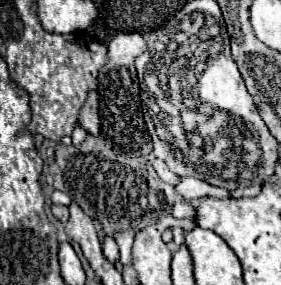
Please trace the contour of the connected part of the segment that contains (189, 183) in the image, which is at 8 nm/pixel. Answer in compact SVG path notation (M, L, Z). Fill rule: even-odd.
M183 177L175 189L187 201L193 201L193 199L199 199L199 197L213 197L213 199L227 199L227 197L231 197L227 189L209 185L209 183L201 181L201 179L195 179L195 177Z

